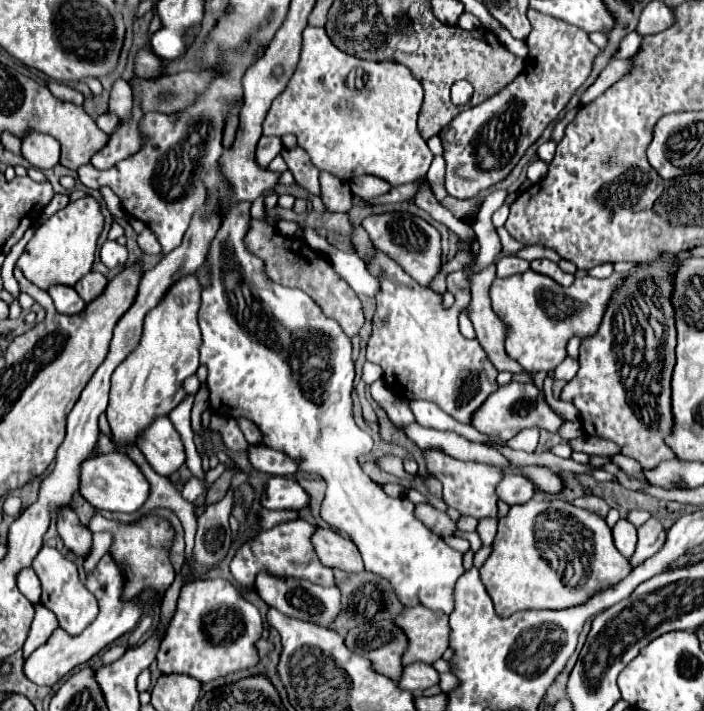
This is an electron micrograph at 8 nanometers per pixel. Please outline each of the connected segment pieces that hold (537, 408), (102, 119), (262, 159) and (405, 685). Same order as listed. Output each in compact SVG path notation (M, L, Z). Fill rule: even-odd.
M511 381L499 387L495 393L491 393L487 401L473 413L473 419L471 419L471 425L479 433L489 437L499 437L503 441L515 437L525 427L545 427L547 431L557 433L561 423L563 423L561 417L553 413L553 409L545 403L541 391L533 383L517 383L517 381Z
M107 113L98 117L96 124L102 131L111 134L116 129L119 122L119 119L115 115Z
M261 137L259 143L257 143L257 151L255 151L255 159L261 167L269 165L283 149L283 143L279 137Z
M425 663L407 665L403 669L401 679L399 679L399 687L401 689L407 689L411 693L423 691L423 689L433 687L433 685L439 685L439 673L435 671L435 667L425 665Z

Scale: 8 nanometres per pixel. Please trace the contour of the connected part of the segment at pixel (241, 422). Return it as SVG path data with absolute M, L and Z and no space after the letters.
M239 417L239 419L237 419L237 425L239 425L239 429L241 429L243 435L245 435L245 439L247 439L251 445L263 441L263 433L261 433L261 429L259 429L253 421L249 421L249 419L245 419L245 417Z

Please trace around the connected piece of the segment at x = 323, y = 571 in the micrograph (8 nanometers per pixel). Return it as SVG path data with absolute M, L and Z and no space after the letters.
M293 519L293 521L279 523L271 529L259 531L257 535L249 537L235 551L235 557L231 559L231 575L235 577L237 585L245 591L251 591L255 587L255 577L261 571L267 571L273 577L295 577L295 579L307 579L317 585L335 585L333 569L323 567L311 547L313 531L315 531L315 525L311 525L303 519Z

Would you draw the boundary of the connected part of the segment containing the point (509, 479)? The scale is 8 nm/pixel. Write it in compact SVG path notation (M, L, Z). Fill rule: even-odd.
M507 473L503 475L501 483L497 485L497 497L501 501L505 501L507 505L515 505L515 503L525 503L535 495L535 487L529 479L521 477L521 475L513 475Z

